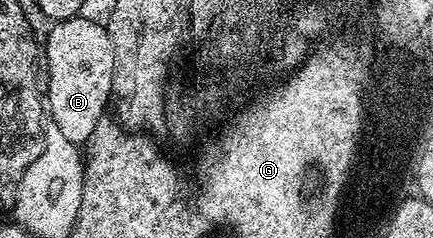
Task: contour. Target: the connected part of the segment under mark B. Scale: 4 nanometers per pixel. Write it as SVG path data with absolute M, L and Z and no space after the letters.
M78 16L62 22L54 22L48 28L49 35L43 38L43 62L49 65L49 98L47 94L47 114L55 124L59 124L59 132L67 136L67 140L84 144L89 141L91 132L95 132L95 124L106 117L113 96L113 69L115 68L115 48L111 48L111 36L104 25L101 26L93 18Z

